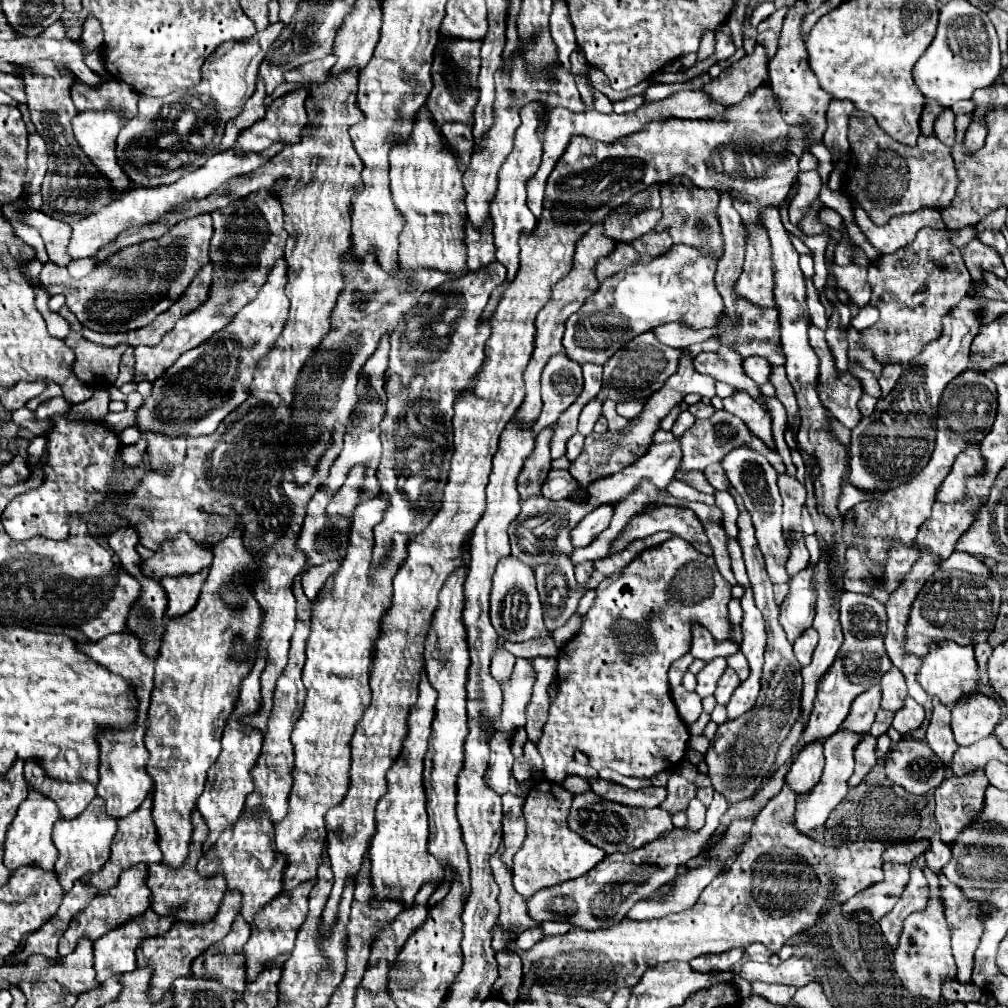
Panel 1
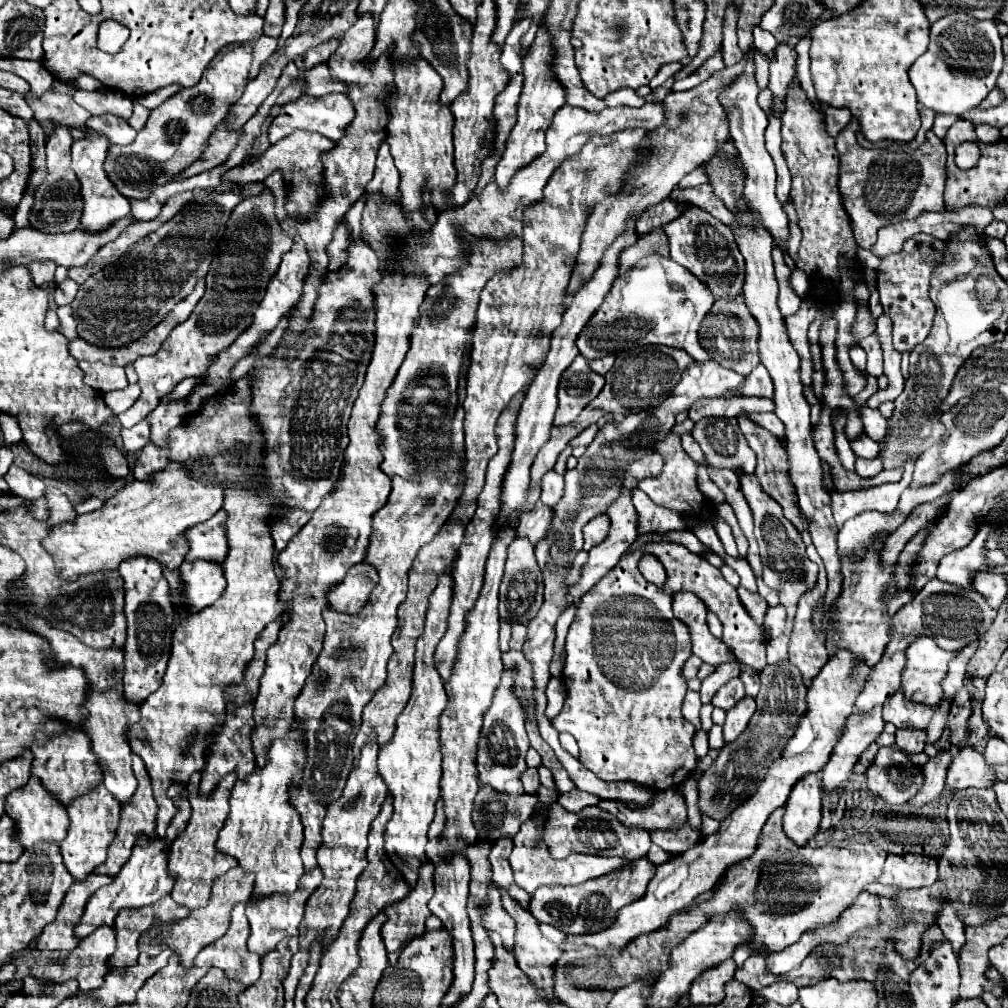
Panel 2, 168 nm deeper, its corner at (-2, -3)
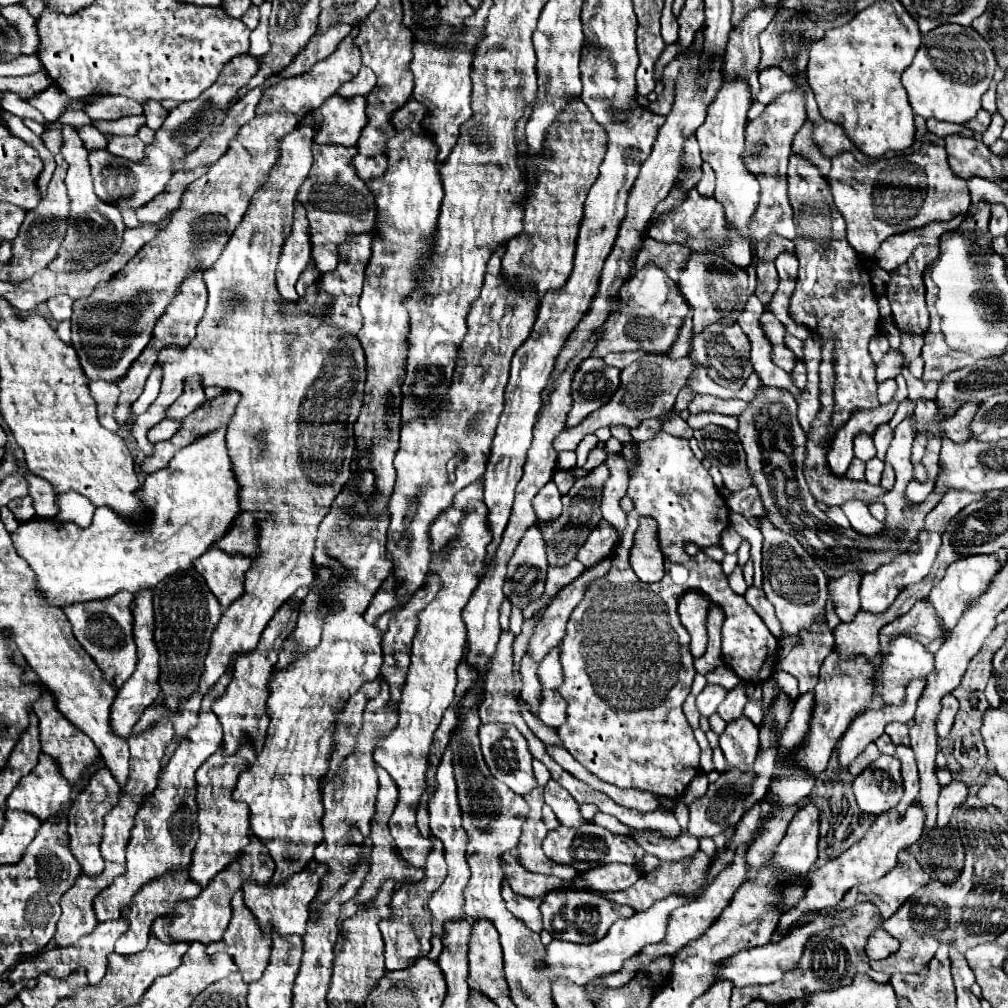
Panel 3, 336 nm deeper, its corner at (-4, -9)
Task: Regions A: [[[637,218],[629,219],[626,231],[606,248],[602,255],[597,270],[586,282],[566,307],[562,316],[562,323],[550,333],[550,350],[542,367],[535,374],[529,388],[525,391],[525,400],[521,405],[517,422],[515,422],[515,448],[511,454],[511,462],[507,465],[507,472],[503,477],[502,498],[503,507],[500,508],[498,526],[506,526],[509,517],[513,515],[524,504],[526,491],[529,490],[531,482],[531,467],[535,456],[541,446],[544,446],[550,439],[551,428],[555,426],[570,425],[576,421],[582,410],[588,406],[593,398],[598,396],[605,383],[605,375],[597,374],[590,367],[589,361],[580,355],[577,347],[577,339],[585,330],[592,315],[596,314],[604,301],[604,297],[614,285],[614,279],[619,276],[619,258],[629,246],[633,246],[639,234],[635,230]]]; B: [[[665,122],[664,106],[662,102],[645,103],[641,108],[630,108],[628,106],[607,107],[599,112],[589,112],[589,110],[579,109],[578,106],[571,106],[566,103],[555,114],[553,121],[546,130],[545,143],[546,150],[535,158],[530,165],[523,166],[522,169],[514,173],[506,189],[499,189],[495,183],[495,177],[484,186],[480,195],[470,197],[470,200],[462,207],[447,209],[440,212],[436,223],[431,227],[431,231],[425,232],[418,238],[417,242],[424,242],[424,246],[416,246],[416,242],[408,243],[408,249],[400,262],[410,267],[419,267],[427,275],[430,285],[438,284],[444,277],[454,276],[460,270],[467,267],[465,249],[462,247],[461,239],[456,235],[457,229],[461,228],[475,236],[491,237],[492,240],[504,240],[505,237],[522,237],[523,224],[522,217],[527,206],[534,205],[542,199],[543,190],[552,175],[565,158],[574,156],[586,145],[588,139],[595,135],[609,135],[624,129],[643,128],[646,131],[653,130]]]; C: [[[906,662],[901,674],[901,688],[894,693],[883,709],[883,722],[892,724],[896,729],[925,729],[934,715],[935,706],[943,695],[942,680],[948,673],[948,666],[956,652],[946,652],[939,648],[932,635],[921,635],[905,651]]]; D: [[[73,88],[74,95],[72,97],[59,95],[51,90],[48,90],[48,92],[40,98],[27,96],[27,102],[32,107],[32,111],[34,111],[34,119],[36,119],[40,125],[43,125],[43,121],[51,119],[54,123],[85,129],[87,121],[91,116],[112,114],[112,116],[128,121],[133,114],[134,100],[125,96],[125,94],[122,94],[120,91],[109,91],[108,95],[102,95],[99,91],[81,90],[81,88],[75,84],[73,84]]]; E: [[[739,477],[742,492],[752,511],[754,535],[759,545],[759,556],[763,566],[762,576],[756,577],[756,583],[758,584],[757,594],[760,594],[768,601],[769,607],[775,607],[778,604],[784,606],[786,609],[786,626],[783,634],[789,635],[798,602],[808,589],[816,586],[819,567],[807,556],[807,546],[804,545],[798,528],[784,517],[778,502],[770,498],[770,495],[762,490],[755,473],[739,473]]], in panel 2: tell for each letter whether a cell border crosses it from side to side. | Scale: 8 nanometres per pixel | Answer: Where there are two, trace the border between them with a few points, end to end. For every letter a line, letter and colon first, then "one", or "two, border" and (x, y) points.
A: two, border (579, 353), (560, 376), (556, 391), (557, 406), (552, 421), (553, 424)
B: one
C: two, border (900, 691), (915, 701), (920, 701), (934, 707)
D: two, border (71, 98), (81, 106), (91, 115)
E: two, border (762, 577), (762, 580), (767, 585), (777, 591), (779, 603)

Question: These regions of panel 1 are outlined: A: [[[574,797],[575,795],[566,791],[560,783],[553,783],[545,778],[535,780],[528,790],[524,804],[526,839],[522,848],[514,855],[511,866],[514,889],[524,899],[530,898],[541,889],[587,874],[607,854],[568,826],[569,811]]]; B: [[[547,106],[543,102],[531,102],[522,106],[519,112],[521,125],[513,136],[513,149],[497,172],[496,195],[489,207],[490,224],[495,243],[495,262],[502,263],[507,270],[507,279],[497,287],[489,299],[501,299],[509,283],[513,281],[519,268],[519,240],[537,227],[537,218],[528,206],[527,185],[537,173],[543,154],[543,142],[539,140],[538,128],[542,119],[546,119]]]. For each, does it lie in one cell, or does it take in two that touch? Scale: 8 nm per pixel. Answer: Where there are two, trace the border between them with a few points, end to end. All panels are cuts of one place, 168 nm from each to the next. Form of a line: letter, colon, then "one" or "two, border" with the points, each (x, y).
A: one
B: one

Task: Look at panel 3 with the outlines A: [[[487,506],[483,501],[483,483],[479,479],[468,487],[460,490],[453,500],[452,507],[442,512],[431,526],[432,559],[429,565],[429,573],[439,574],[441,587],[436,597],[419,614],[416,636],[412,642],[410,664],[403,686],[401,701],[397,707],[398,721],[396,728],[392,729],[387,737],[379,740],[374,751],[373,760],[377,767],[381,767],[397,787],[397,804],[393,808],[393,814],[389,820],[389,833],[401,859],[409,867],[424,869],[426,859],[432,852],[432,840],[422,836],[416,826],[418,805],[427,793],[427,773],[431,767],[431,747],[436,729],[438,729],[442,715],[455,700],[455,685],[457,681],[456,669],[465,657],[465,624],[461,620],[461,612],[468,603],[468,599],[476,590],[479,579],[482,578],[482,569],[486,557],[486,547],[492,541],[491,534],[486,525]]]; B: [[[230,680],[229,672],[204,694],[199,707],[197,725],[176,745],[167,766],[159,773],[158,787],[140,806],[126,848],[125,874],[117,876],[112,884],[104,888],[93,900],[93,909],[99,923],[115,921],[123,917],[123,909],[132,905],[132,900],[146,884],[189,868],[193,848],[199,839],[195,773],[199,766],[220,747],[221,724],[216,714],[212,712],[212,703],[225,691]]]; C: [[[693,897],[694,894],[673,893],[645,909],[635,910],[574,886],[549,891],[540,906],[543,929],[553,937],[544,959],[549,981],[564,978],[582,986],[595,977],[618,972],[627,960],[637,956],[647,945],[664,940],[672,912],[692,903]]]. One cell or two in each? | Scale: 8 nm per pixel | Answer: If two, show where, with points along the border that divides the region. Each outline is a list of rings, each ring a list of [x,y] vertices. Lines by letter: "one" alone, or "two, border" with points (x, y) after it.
A: one
B: one
C: two, border (636, 910), (627, 917), (620, 917), (595, 942), (578, 943), (563, 939), (553, 939)

